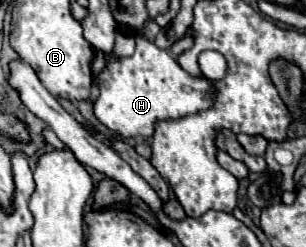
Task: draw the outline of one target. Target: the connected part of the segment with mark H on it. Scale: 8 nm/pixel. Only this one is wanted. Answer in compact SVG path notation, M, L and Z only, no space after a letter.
M143 40L143 54L133 54L131 62L115 62L109 58L107 70L99 74L95 116L123 138L151 138L159 120L177 120L209 110L209 106L213 106L213 82L203 76L191 76L167 50L159 50L147 40Z

